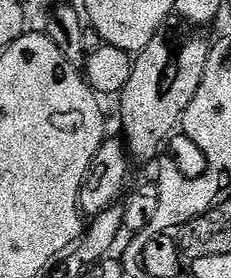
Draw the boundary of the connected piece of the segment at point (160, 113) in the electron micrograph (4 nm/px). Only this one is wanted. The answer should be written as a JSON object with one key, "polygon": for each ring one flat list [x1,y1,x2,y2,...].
{"polygon":[[157,35,133,60,131,77,119,96,121,102,121,123,125,126,123,142,132,158,141,163,149,163,157,155,157,150,169,139,169,134,178,130,180,121,185,115,187,105,191,105,191,97,199,89,199,81,203,81,205,66,209,60,210,40,201,35]]}

